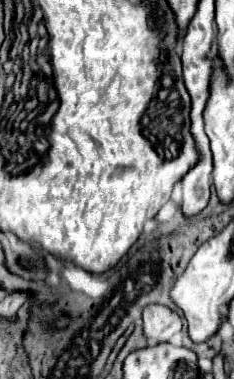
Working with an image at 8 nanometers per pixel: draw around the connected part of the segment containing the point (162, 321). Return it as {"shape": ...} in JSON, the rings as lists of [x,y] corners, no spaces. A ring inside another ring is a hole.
{"shape":[[[149,304],[143,310],[143,328],[149,344],[169,342],[175,332],[183,326],[181,316],[163,304]]]}

